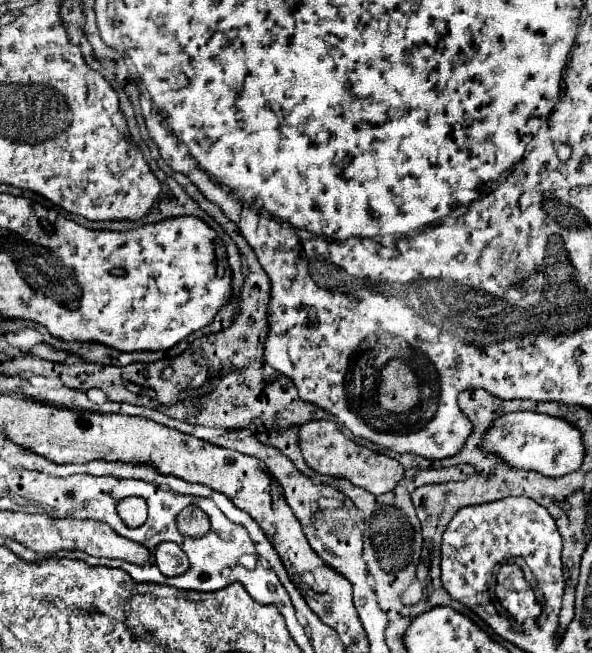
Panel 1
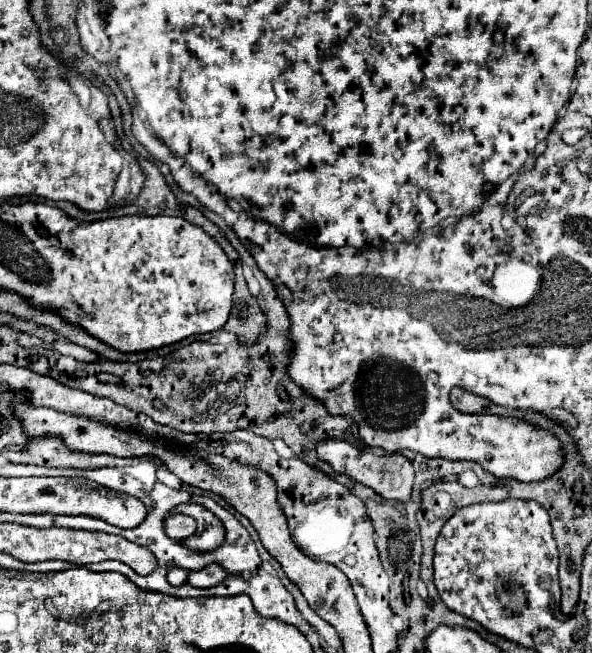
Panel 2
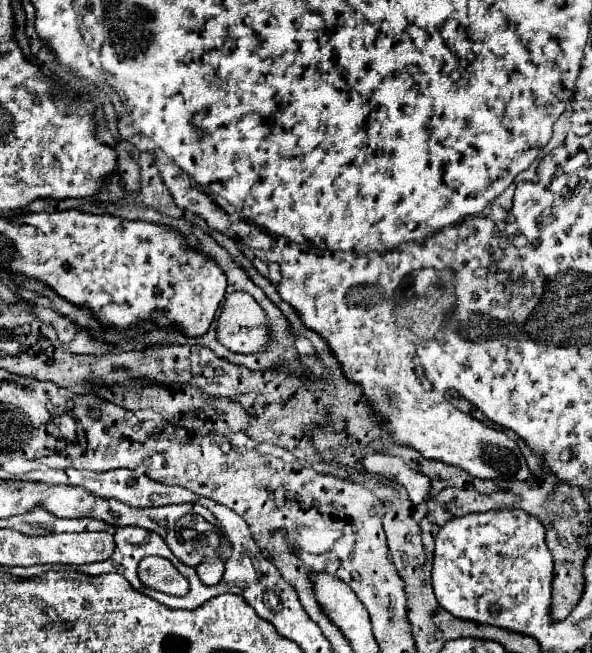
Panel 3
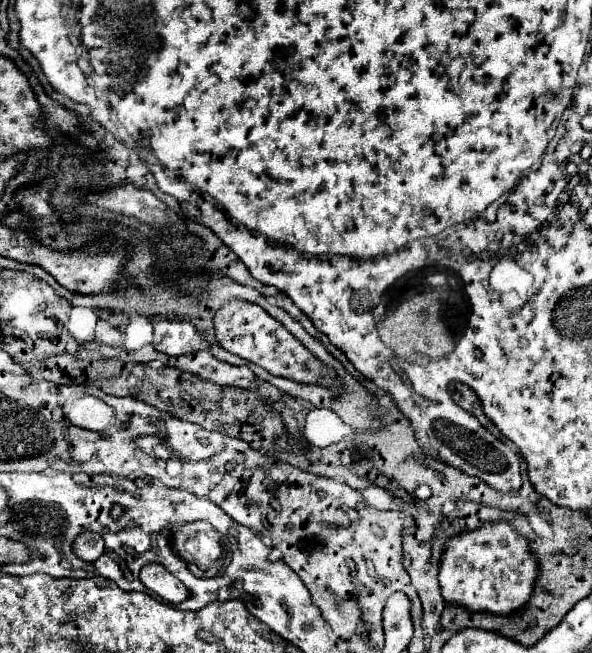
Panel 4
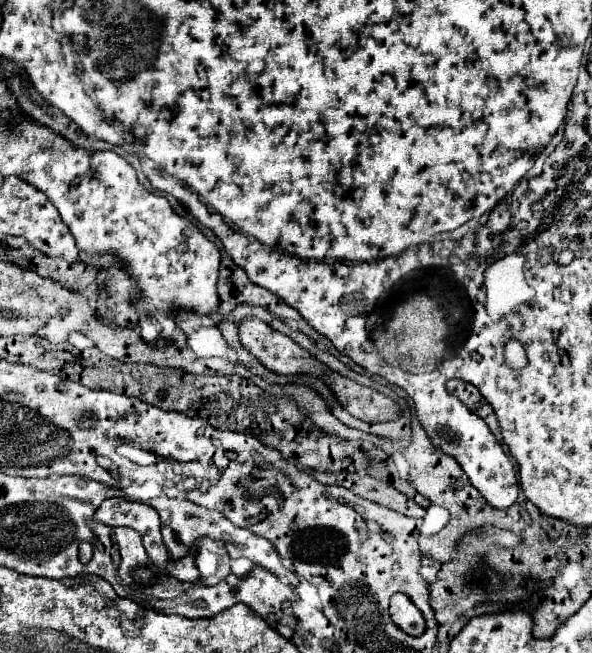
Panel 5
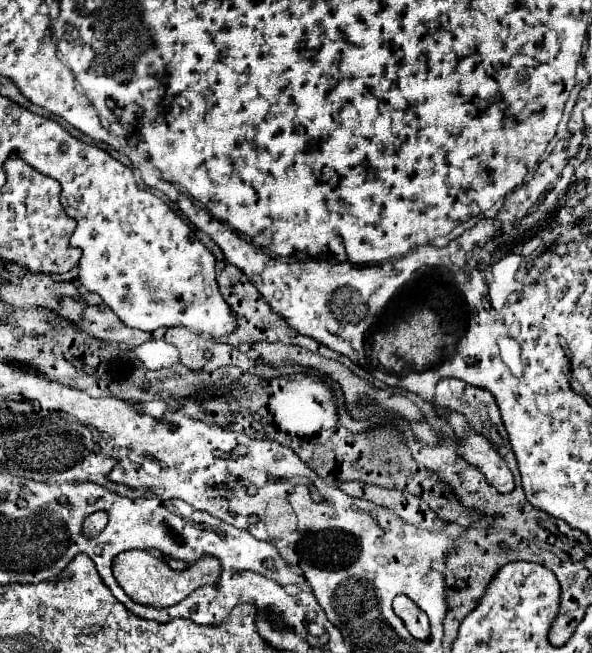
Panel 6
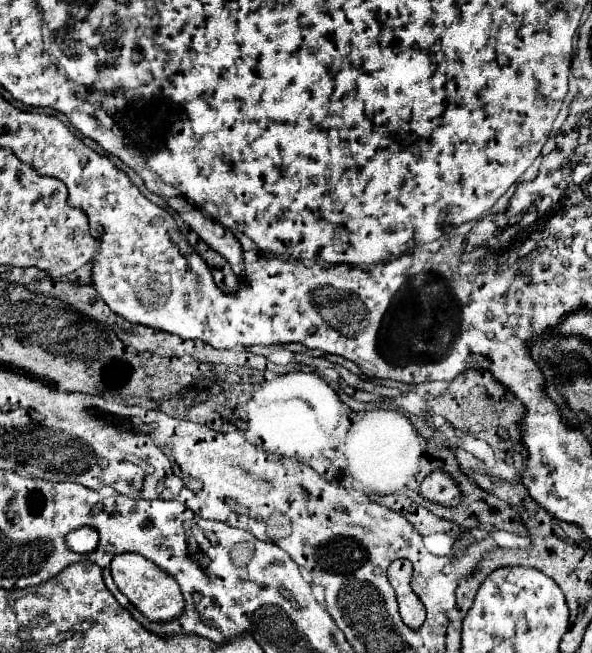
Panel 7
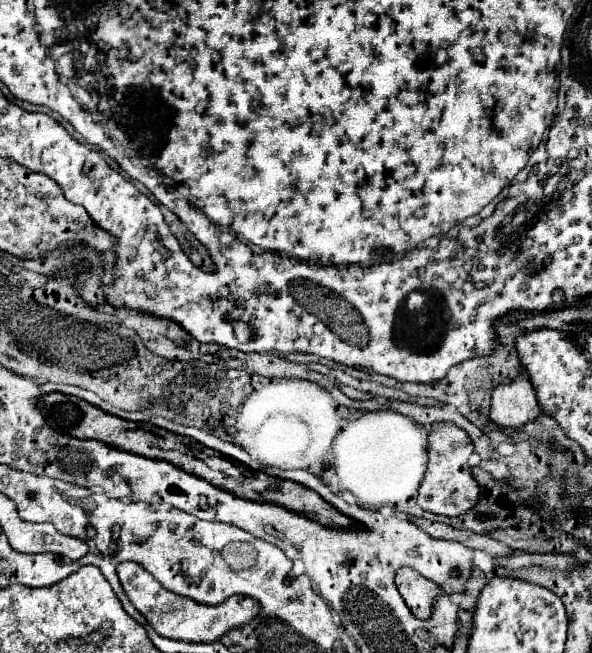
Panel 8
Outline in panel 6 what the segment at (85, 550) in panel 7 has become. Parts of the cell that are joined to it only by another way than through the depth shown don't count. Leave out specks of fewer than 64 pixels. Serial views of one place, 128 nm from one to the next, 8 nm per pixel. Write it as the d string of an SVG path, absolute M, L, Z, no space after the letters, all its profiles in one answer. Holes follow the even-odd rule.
M94 512L88 516L88 520L84 520L82 534L86 534L86 538L94 538L94 534L100 534L104 530L106 522L108 522L106 512Z

